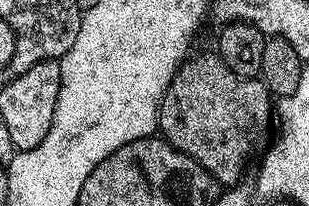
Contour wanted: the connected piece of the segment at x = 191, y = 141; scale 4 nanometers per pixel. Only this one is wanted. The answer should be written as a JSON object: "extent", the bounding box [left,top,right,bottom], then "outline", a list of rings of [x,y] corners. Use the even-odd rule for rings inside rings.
{"extent":[157,53,272,184],"outline":[[[217,53],[194,57],[187,57],[170,81],[158,109],[157,133],[179,152],[197,160],[199,166],[207,170],[218,183],[234,184],[241,179],[238,177],[242,174],[242,161],[250,150],[250,126],[262,126],[272,118],[272,95],[266,89],[266,83],[258,78],[236,76],[236,72],[232,72]]]}

